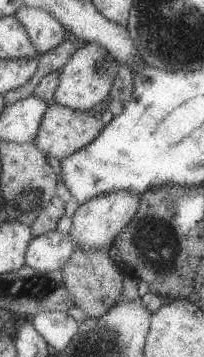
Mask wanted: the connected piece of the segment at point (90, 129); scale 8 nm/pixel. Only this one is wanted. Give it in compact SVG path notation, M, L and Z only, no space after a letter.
M51 102L46 106L36 134L35 146L46 156L50 155L59 161L75 151L87 146L105 126L101 121L102 110L98 107L91 111L74 111L70 108Z

